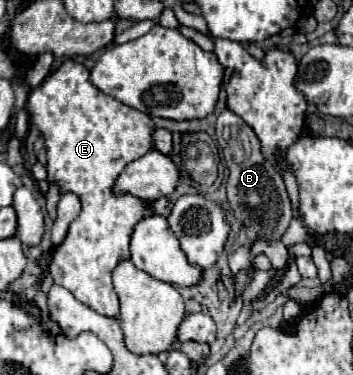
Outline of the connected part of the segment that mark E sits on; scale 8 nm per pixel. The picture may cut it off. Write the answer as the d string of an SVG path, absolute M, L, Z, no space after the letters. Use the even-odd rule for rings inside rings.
M66 59L54 73L50 73L36 89L30 91L26 109L30 113L30 119L36 123L40 133L46 141L48 151L48 183L56 183L60 193L74 193L78 195L82 203L80 215L72 221L66 239L56 247L54 259L50 263L50 275L54 277L54 283L66 287L80 303L88 305L90 309L98 311L104 317L118 317L118 295L114 291L112 283L112 271L118 265L118 261L126 259L130 255L130 239L134 233L134 227L144 219L154 215L152 203L142 201L130 193L114 193L114 183L118 175L124 171L124 167L148 151L154 149L154 131L156 125L152 123L150 115L140 113L112 95L102 93L98 87L94 87L88 81L88 69L80 63L74 63L72 59Z

